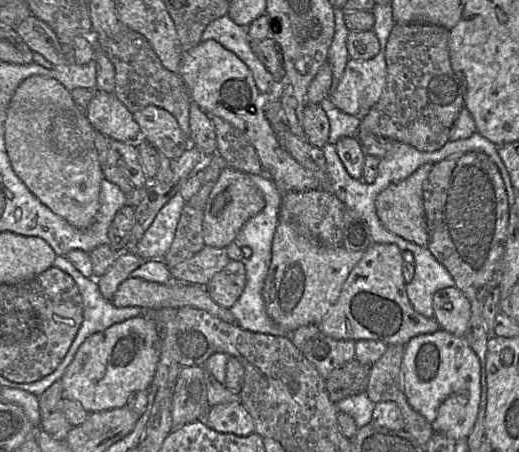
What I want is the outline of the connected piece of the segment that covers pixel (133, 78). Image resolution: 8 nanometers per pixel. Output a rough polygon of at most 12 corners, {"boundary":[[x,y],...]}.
{"boundary":[[121,24],[94,41],[134,113],[161,107],[190,136],[192,100],[148,40]]}

